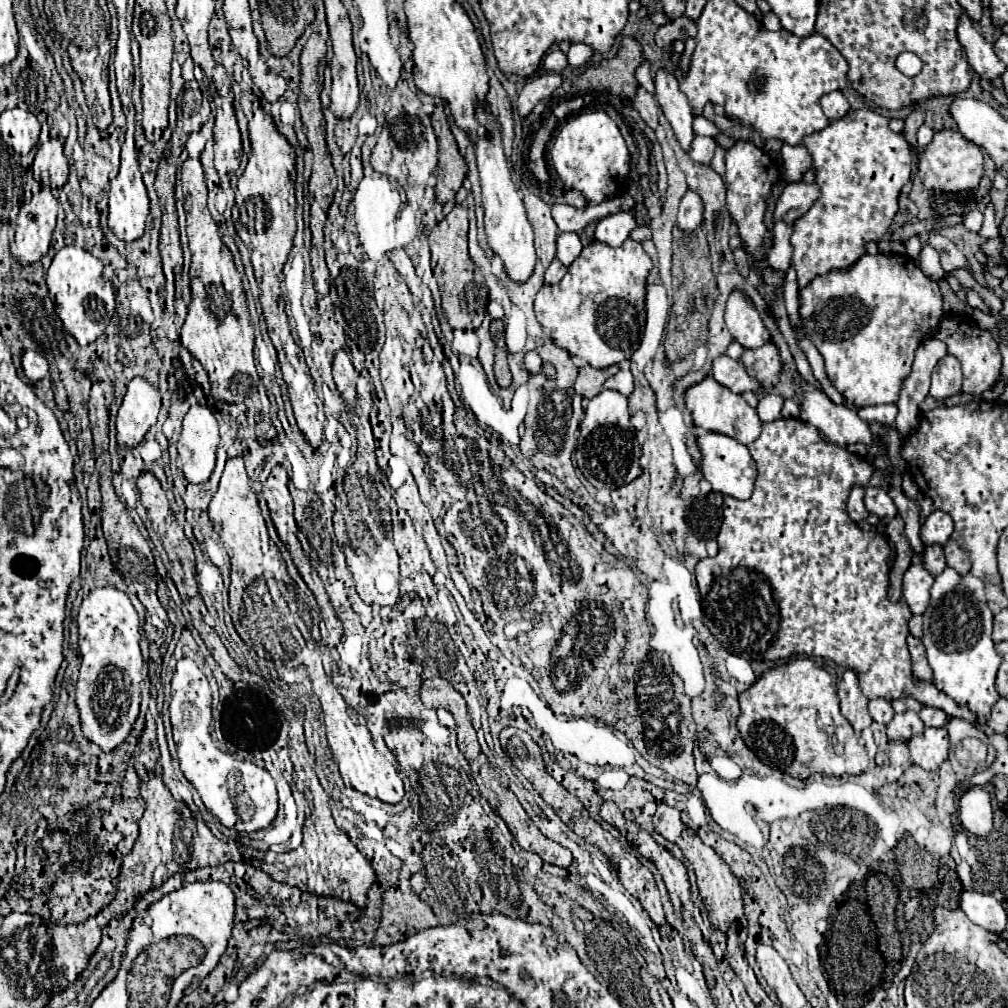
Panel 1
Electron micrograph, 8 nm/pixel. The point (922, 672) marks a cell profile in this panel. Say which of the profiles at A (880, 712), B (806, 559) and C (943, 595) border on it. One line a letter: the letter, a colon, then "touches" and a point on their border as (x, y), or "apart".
A: apart
B: touches (910, 661)
C: touches (927, 660)

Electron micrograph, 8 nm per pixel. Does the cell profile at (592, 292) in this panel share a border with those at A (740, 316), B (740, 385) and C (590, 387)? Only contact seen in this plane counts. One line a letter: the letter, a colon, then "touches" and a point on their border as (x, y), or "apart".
A: apart
B: apart
C: touches (597, 367)

